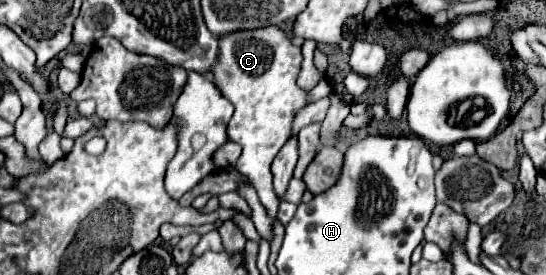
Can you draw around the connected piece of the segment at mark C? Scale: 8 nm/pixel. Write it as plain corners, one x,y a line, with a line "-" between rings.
277,26
229,34
227,38
219,38
219,48
221,56
211,74
221,94
235,106
235,114
227,126
229,138
243,148
235,168
251,180
267,214
277,218
279,198
273,190
271,162
277,150
291,138
297,112
309,104
307,92
297,86
301,48
293,46

